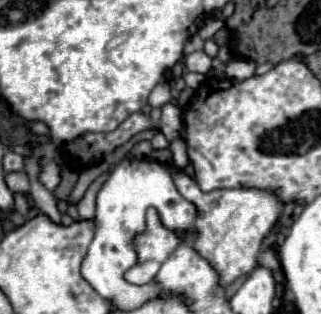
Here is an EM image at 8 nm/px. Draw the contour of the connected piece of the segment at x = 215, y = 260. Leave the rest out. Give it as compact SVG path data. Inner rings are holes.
M171 166L171 172L173 172L173 182L181 192L181 196L191 204L195 204L197 210L197 218L195 218L197 236L193 248L217 270L217 274L221 274L221 286L229 288L235 280L247 276L257 264L261 242L275 226L283 210L283 202L275 198L273 192L255 190L255 188L201 192L195 178L191 178L185 170Z

